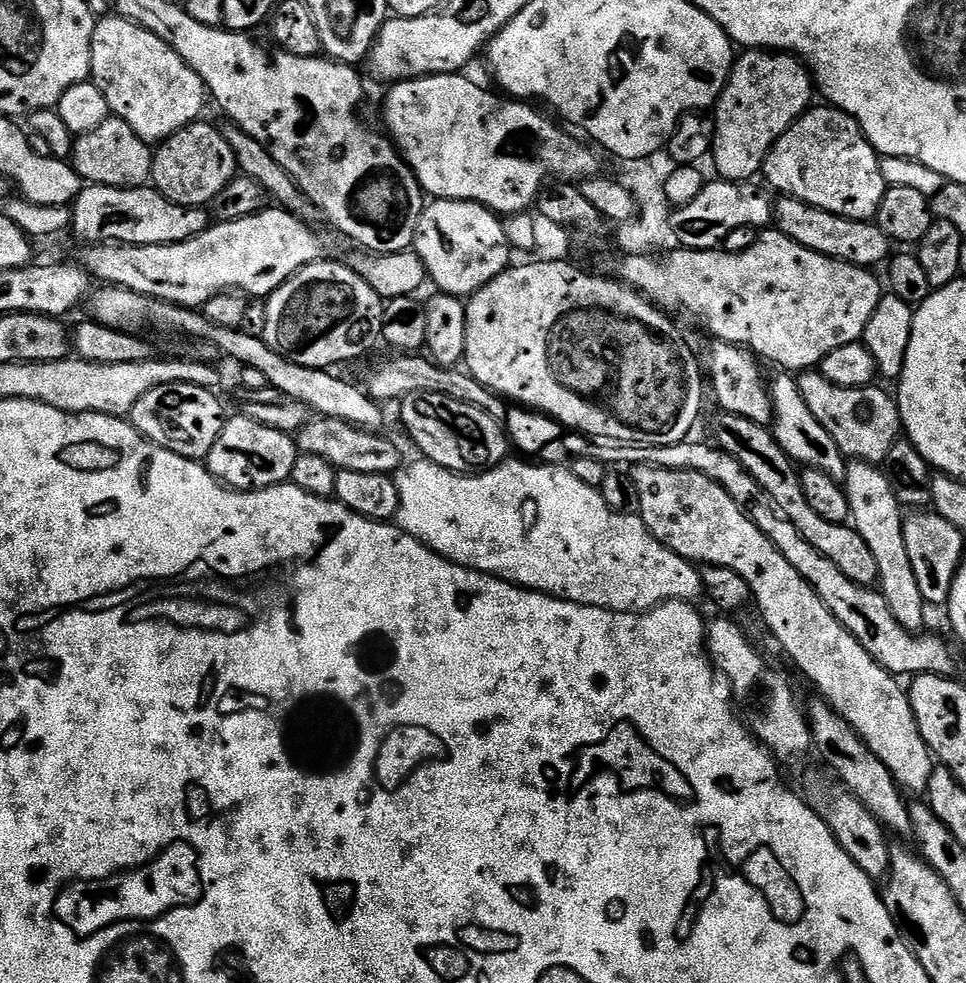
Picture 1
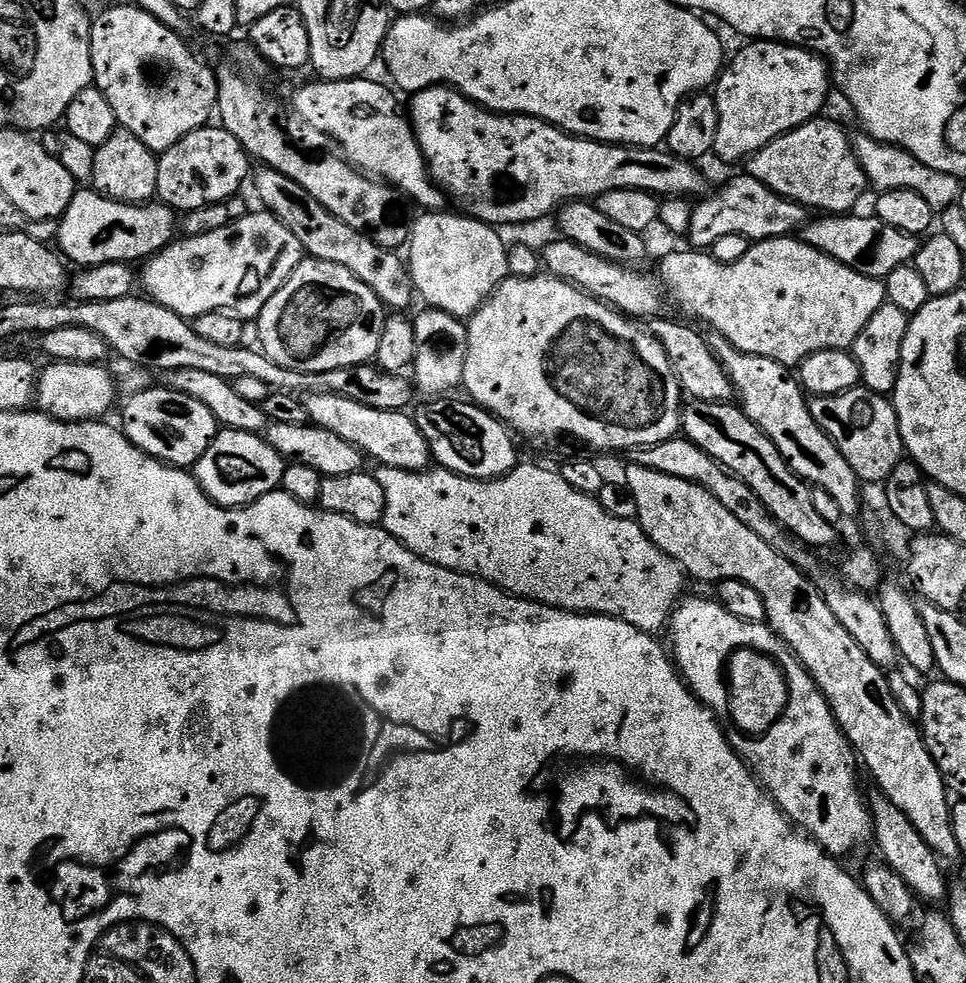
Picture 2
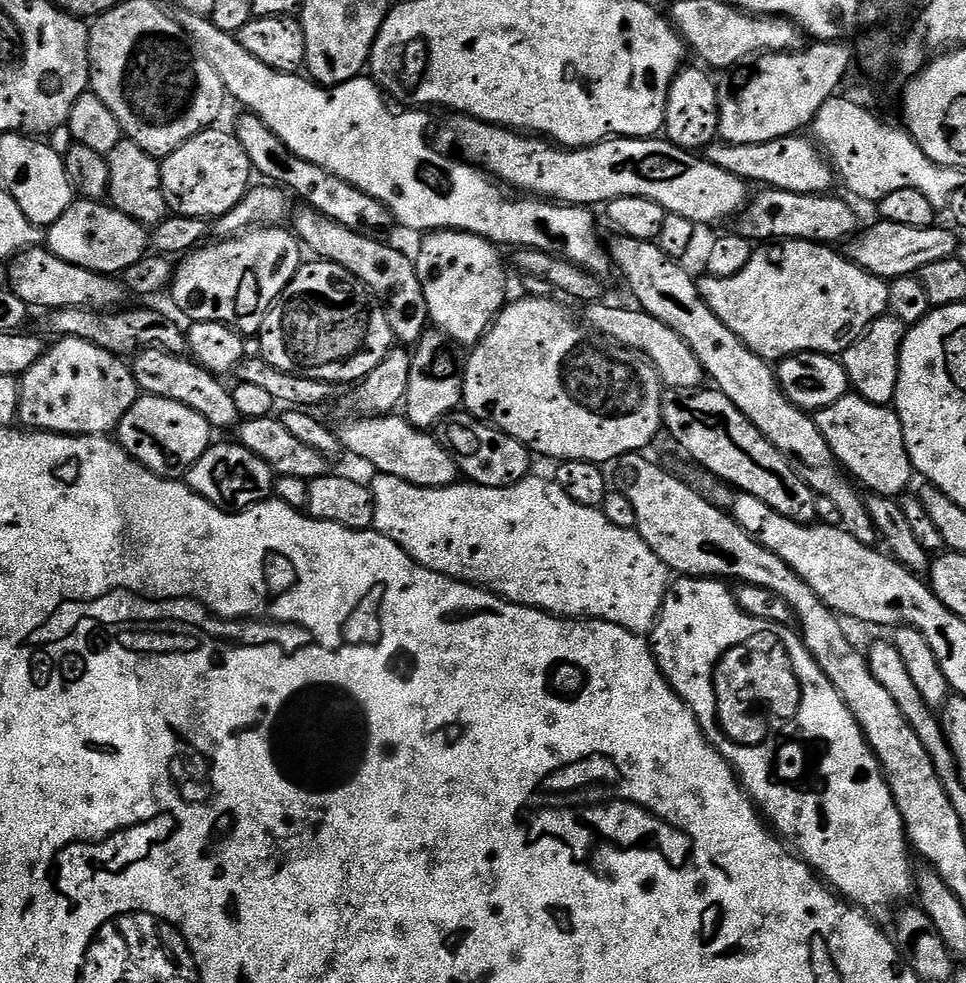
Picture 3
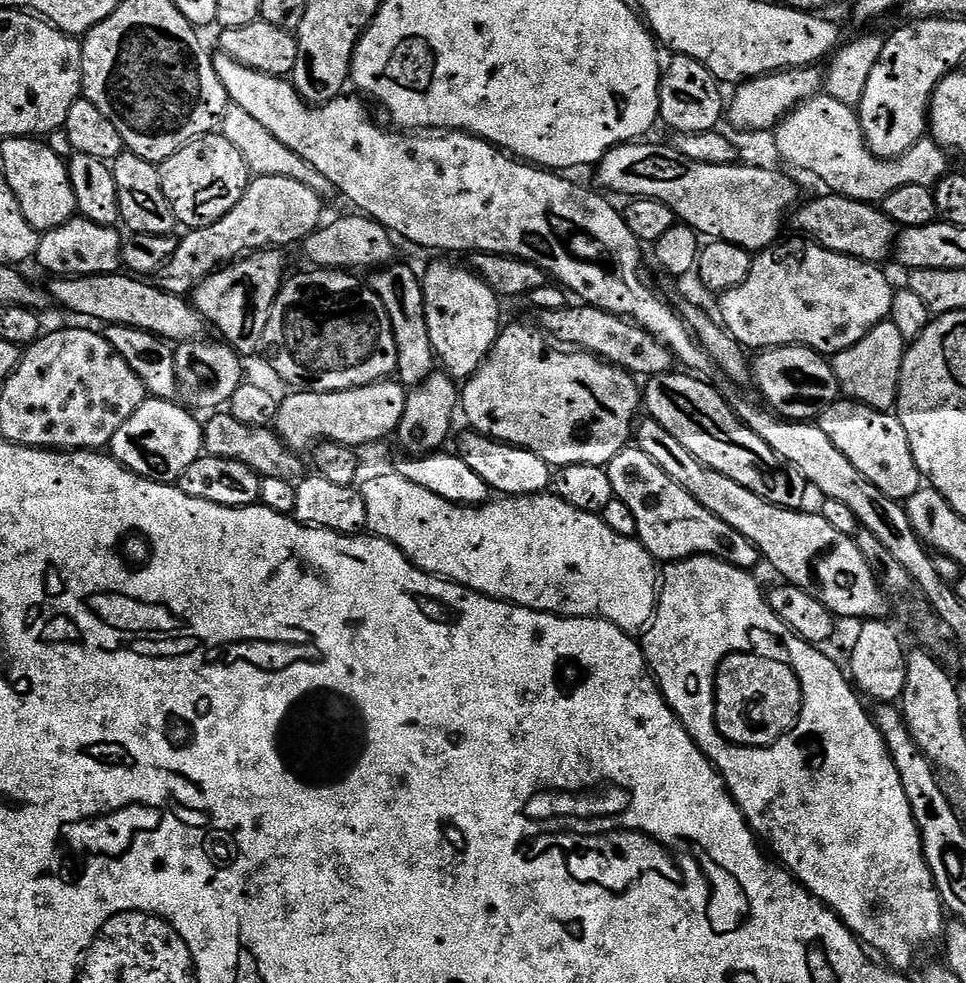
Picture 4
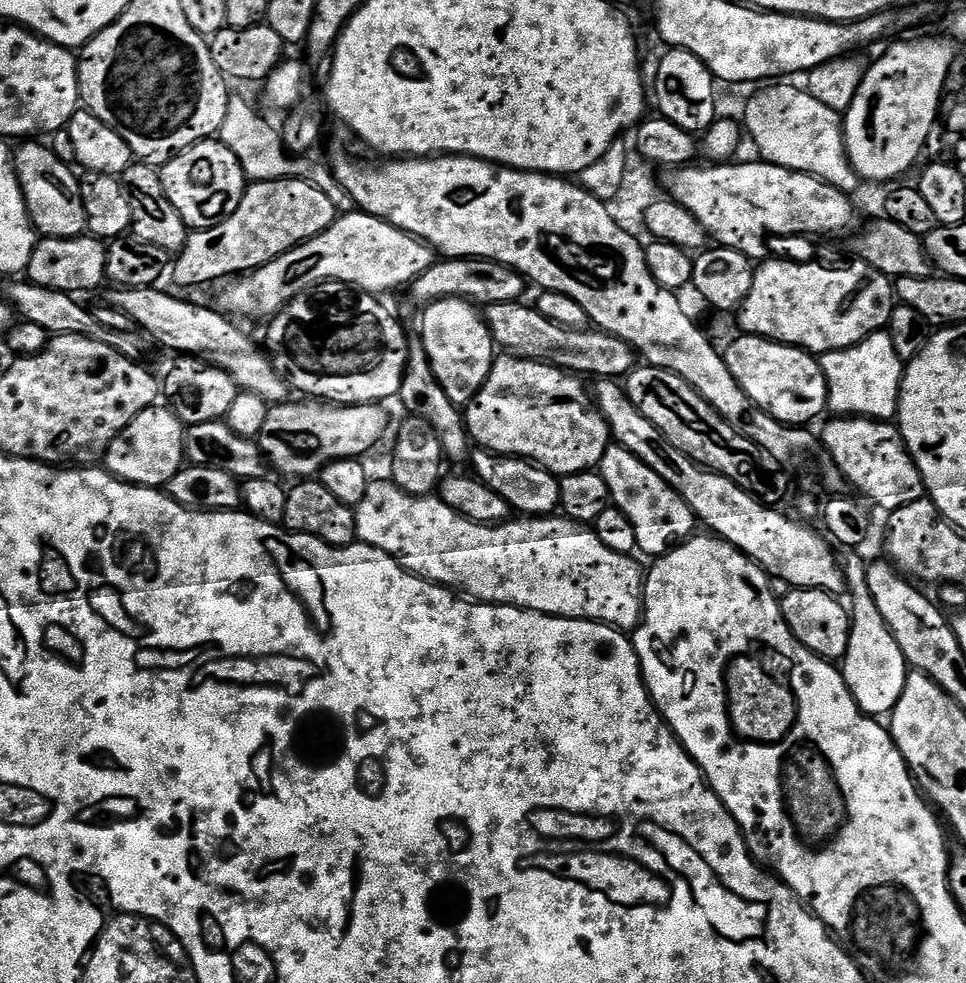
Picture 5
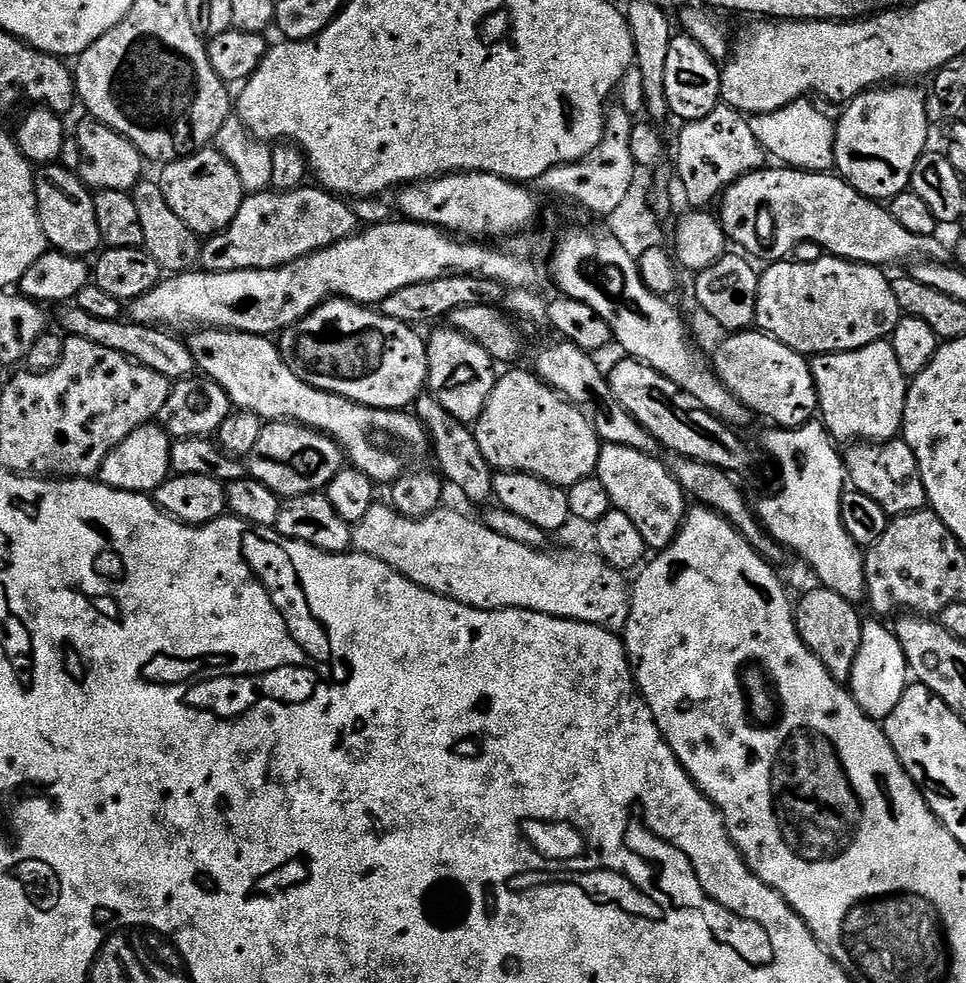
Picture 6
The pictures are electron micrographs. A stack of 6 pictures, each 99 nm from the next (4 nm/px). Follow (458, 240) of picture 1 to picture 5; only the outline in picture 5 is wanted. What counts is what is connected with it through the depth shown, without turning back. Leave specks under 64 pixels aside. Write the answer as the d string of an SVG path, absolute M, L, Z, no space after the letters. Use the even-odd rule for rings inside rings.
M435 300L423 312L418 340L430 358L434 378L438 378L442 390L446 390L446 398L450 398L453 404L467 406L478 390L482 390L492 369L492 362L498 355L488 323L484 321L481 309L470 300Z

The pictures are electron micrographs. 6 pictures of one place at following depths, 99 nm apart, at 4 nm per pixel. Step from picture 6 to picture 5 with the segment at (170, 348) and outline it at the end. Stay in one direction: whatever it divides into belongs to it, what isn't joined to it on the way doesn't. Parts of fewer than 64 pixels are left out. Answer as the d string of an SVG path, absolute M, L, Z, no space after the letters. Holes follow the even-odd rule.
M31 282L23 283L14 285L9 290L7 299L19 315L20 312L24 315L21 317L27 323L42 326L42 330L46 330L52 336L85 336L91 340L97 340L114 350L118 350L118 354L137 362L145 359L143 356L147 354L148 348L136 337L137 333L135 331L123 332L122 330L110 330L106 326L102 326L102 322L98 322L95 311L91 307L89 309L83 308L76 301L79 299L73 293L50 290Z

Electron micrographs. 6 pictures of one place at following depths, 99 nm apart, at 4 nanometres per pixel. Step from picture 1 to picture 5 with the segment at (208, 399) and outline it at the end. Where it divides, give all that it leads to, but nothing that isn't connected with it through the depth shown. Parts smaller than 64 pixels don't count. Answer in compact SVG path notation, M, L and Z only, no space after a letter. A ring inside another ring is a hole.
M153 406L142 410L114 442L110 442L108 454L102 464L107 471L128 484L138 484L142 488L163 489L185 467L184 434L186 425L176 417L171 407Z

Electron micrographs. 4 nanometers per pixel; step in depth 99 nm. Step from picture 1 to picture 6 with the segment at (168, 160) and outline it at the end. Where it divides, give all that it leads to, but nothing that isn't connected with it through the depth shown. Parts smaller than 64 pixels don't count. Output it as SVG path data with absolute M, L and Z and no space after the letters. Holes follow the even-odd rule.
M212 146L163 165L159 171L158 183L166 202L170 202L170 210L201 238L221 232L236 217L246 195L234 166Z

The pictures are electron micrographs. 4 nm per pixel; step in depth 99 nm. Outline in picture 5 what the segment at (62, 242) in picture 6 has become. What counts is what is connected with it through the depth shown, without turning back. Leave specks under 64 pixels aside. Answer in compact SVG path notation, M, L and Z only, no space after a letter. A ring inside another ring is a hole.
M24 142L21 143L24 145L20 149L15 149L14 167L26 202L28 217L32 220L33 226L36 227L37 233L44 238L53 236L63 240L85 235L88 232L88 215L86 214L86 206L82 202L82 190L77 173L72 173L73 169L60 161L47 143L32 143L36 142Z

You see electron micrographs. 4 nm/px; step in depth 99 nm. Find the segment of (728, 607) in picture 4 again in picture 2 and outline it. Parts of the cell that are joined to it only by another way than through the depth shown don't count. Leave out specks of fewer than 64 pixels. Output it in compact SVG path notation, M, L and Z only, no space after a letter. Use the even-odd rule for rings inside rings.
M689 595L687 598L681 599L680 603L676 605L676 611L670 617L670 629L672 628L672 644L670 643L670 655L676 665L677 672L680 673L680 679L687 684L688 688L694 695L700 697L701 704L707 704L713 710L724 710L728 707L728 685L727 683L720 682L720 684L712 684L709 688L704 688L704 652L725 652L731 654L736 652L739 648L749 648L750 650L758 650L759 652L769 653L773 662L784 671L784 677L788 683L788 705L782 714L782 718L778 722L774 722L774 726L770 732L765 732L759 738L748 738L743 742L744 745L739 745L738 751L745 761L750 765L755 777L760 781L765 792L771 796L772 800L784 811L785 816L796 825L797 828L803 830L807 835L811 836L817 844L821 844L824 851L830 856L837 858L845 858L851 854L855 848L860 848L864 843L873 839L872 832L872 813L868 811L865 793L860 793L860 780L856 777L856 768L858 769L858 757L852 751L852 745L848 742L848 737L840 731L840 724L836 720L836 715L832 712L832 706L829 704L828 699L822 694L822 690L814 682L812 675L806 670L806 666L802 666L802 662L789 650L786 642L782 642L782 638L775 632L774 629L769 628L767 623L755 624L754 622L742 622L738 618L734 618L734 614L730 614L730 610L726 610L715 599L703 600L700 596Z

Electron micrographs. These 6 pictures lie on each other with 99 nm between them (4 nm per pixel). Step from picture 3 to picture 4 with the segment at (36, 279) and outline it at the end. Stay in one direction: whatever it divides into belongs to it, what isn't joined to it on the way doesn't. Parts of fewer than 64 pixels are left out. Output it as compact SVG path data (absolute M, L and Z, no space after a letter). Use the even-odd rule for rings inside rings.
M107 272L101 276L57 276L51 282L50 296L55 303L57 300L68 312L93 316L104 326L121 324L140 328L169 342L197 339L203 333L200 331L206 328L204 317L185 297L163 292L155 283L132 274Z

